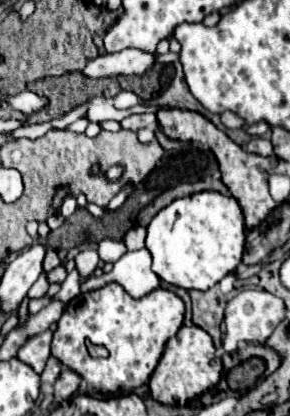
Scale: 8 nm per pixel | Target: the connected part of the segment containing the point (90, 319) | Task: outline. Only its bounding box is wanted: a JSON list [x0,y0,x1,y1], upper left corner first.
[51,283,185,393]

